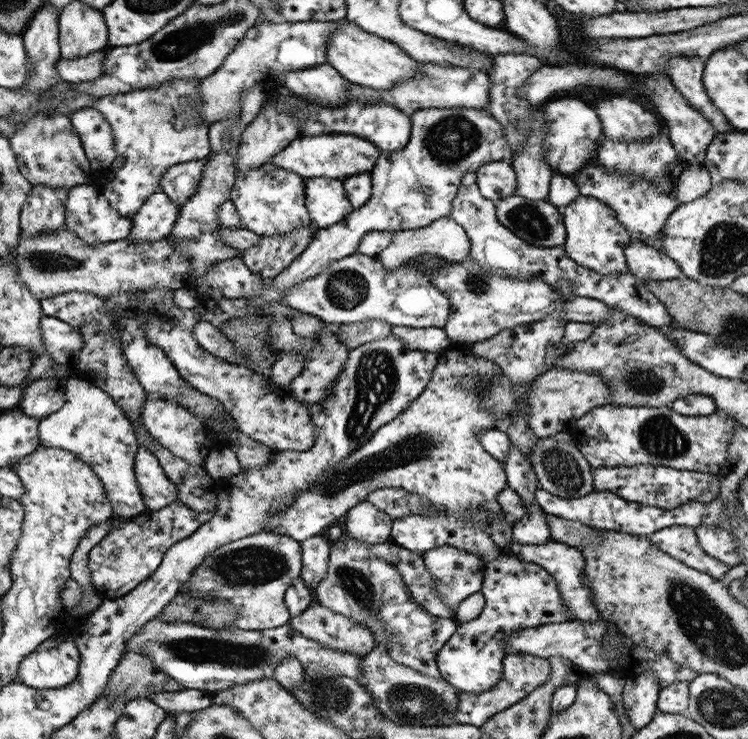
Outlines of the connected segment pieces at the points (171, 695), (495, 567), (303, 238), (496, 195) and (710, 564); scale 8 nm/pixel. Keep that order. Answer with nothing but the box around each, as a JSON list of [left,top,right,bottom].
[[149,688,212,712],[435,551,571,694],[241,227,316,279],[475,161,517,202],[649,525,731,579]]

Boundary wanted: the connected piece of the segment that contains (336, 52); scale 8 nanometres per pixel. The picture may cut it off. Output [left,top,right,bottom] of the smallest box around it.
[327,21,419,90]

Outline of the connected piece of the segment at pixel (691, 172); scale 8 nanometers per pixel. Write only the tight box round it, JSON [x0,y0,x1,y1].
[673,165,712,203]

